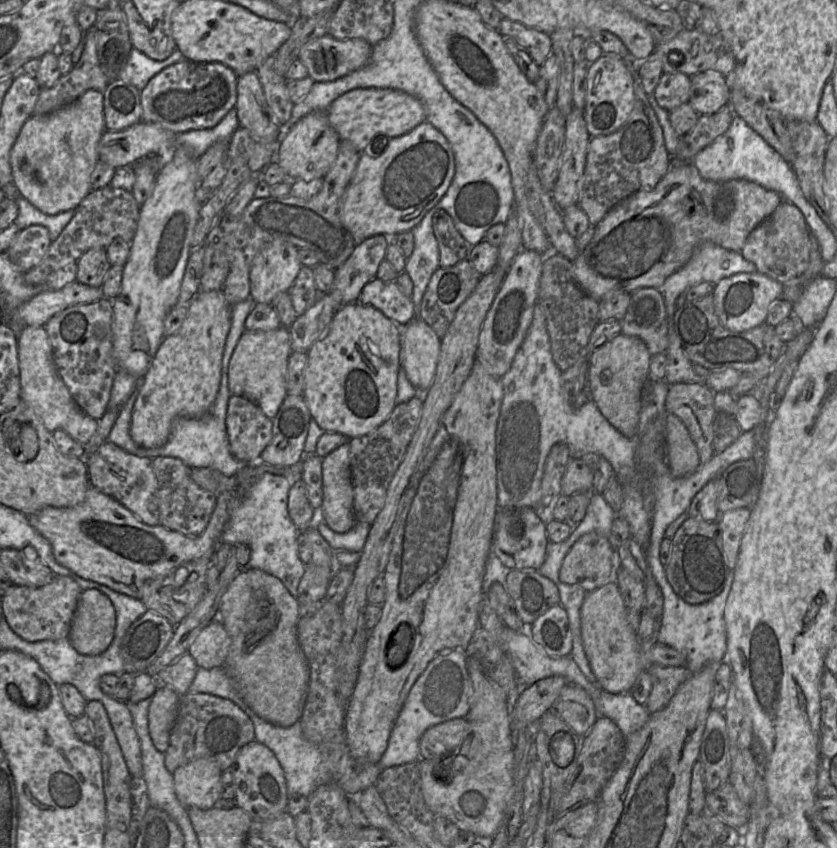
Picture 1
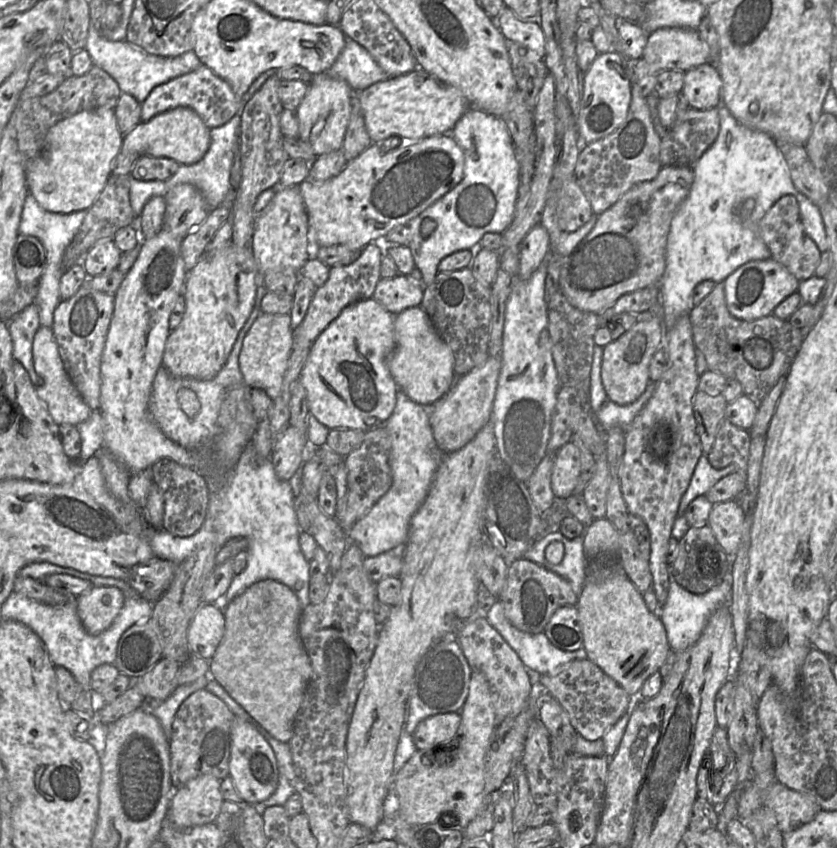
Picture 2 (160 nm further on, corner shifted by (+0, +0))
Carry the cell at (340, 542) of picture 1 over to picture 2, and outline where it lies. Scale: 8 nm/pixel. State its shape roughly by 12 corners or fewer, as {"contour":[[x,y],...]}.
{"contour":[[403,390],[383,424],[392,484],[346,532],[365,557],[408,538],[443,453]]}

